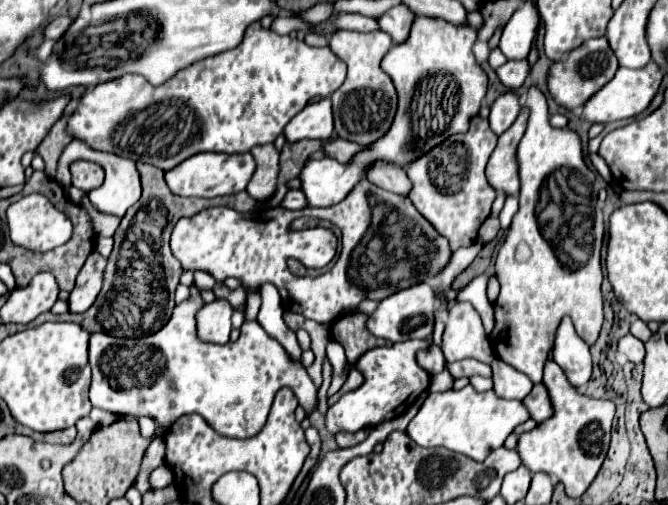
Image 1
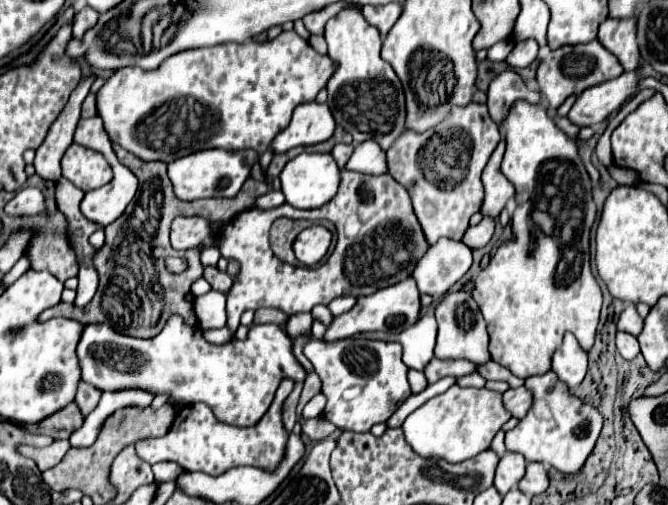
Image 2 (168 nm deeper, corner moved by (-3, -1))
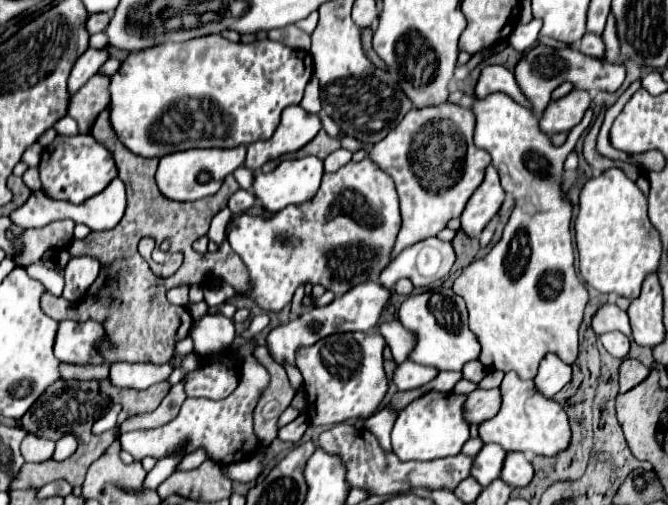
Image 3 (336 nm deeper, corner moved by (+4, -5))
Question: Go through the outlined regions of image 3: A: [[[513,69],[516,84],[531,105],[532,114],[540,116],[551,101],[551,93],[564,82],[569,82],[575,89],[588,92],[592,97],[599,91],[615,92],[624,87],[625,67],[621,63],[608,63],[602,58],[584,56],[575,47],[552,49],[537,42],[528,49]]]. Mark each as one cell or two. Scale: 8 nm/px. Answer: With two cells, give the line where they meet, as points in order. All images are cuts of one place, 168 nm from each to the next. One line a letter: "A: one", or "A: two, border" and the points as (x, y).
A: one

